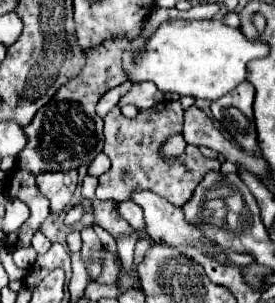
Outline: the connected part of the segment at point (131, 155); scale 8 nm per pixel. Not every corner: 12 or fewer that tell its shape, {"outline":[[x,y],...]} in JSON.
{"outline":[[179,101],[127,119],[105,115],[111,169],[97,199],[153,191],[183,207],[217,159],[187,147],[177,161],[161,143],[183,130]]}

